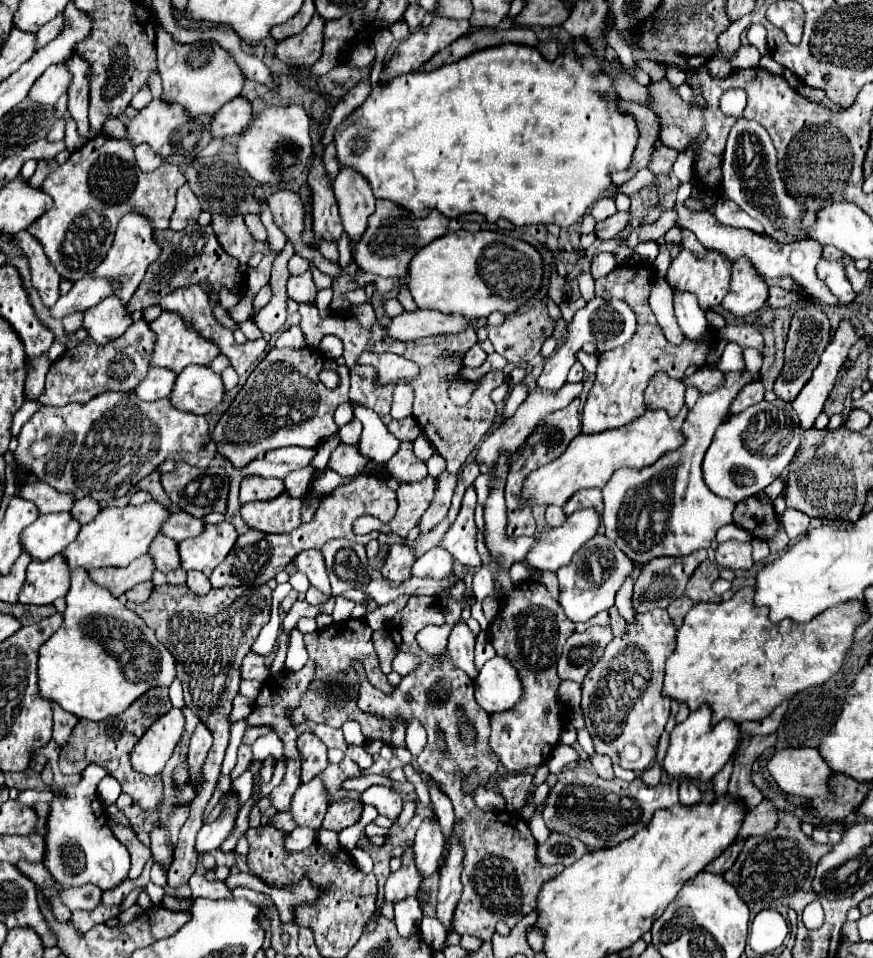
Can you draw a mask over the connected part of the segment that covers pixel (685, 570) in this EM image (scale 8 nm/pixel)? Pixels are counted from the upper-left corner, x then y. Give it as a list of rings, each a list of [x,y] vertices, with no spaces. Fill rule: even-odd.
[[[697,549],[697,553],[689,553],[685,557],[659,557],[659,559],[647,561],[647,565],[641,567],[641,573],[639,573],[639,577],[635,581],[635,589],[633,589],[635,611],[651,611],[651,609],[657,609],[657,607],[665,609],[671,601],[681,597],[689,577],[705,559],[707,559],[705,549]],[[653,603],[655,603],[655,607],[653,607]]]

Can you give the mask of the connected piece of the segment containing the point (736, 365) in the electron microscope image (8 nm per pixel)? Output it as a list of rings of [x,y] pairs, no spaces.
[[[727,342],[718,365],[711,367],[719,370],[737,370],[745,369],[745,362],[743,359],[743,349],[734,342]]]

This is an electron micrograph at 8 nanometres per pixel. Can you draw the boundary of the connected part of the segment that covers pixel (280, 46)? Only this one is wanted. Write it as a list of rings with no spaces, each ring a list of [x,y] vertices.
[[[315,15],[303,33],[287,37],[279,41],[275,47],[275,57],[283,61],[287,67],[309,69],[319,57],[323,49],[323,19]]]

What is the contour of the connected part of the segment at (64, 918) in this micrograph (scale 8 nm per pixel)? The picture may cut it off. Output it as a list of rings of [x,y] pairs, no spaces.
[[[48,763],[41,773],[43,782],[53,793],[61,793],[63,799],[55,799],[49,807],[47,815],[47,835],[45,835],[45,861],[43,865],[51,873],[55,887],[43,887],[41,893],[49,903],[49,909],[59,923],[71,921],[71,911],[61,903],[59,891],[63,887],[81,887],[81,885],[97,885],[101,891],[115,889],[121,881],[127,879],[129,873],[129,851],[123,843],[117,841],[113,831],[109,829],[103,813],[103,805],[97,799],[97,785],[107,775],[103,767],[89,765],[77,785],[57,787],[53,783],[53,773]]]

